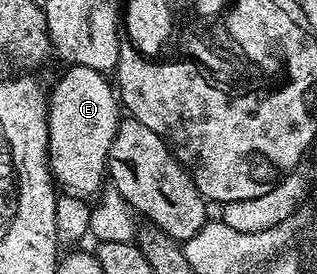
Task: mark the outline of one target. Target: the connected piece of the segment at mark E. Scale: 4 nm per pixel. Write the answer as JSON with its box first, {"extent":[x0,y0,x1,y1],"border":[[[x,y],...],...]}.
{"extent":[48,65,120,199],"border":[[[71,65],[65,71],[48,93],[50,171],[67,194],[90,199],[103,192],[102,180],[105,182],[108,177],[110,148],[120,120],[120,101],[115,86],[106,82],[107,74],[79,65]]]}

